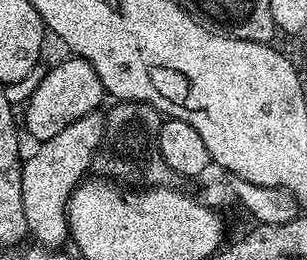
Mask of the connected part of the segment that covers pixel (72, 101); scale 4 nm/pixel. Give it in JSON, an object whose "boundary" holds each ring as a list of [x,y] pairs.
{"boundary":[[[67,56],[64,62],[59,62],[50,71],[44,73],[43,79],[37,85],[37,90],[25,103],[27,110],[27,130],[35,137],[36,143],[53,140],[57,132],[69,128],[73,120],[81,120],[81,116],[94,114],[105,99],[105,91],[93,64],[84,58]]]}

